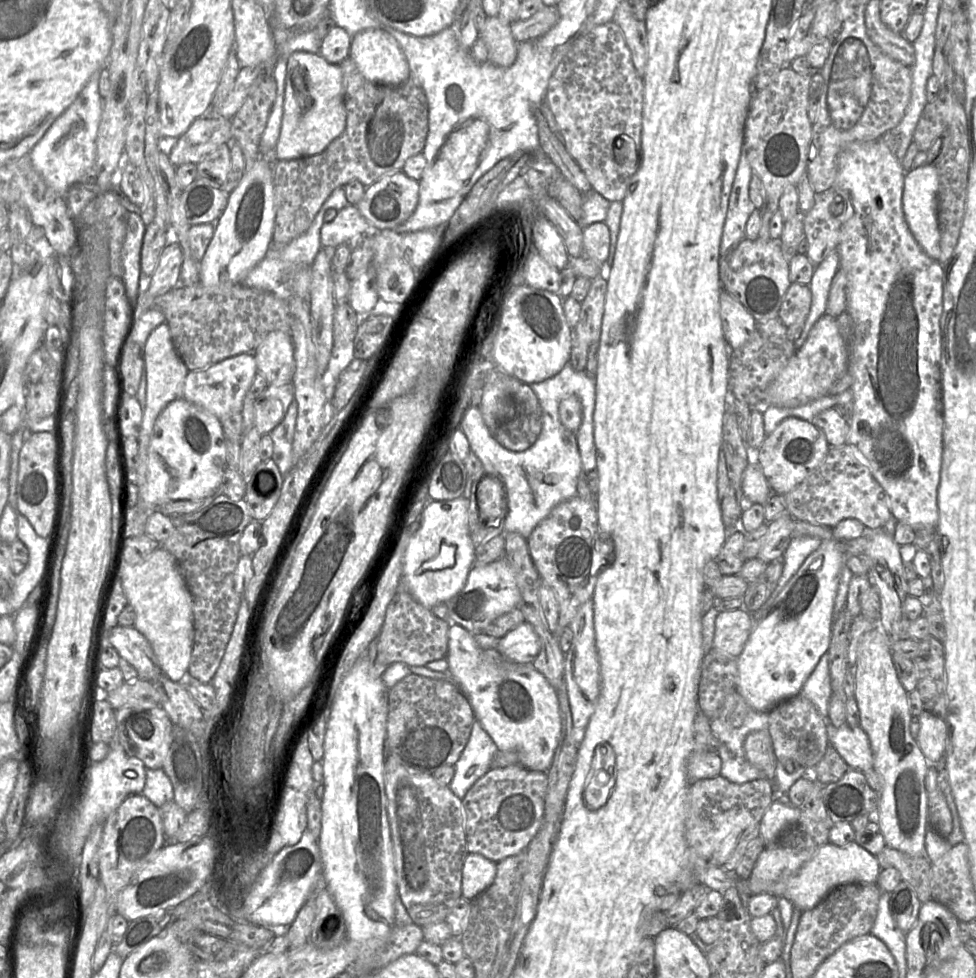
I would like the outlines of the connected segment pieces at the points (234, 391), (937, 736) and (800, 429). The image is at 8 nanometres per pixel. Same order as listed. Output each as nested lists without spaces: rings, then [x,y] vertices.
[[[253,353],[229,357],[205,369],[188,371],[182,397],[220,419],[230,413],[242,411],[244,398],[257,372]]]
[[[923,710],[918,716],[920,729],[916,741],[924,756],[933,761],[945,759],[948,727],[944,718]]]
[[[789,417],[783,420],[772,433],[766,435],[761,447],[752,454],[754,460],[760,465],[772,492],[785,495],[821,465],[829,449],[824,432],[813,422]]]

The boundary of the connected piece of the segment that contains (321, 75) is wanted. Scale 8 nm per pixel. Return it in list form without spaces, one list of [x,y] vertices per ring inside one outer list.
[[[297,51],[286,58],[285,96],[281,130],[275,147],[275,158],[269,160],[292,160],[322,153],[346,128],[347,113],[344,104],[343,75],[339,65],[328,63],[320,54]]]

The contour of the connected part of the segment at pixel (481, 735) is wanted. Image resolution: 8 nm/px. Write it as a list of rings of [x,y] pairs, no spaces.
[[[475,719],[465,748],[454,765],[455,773],[448,785],[451,791],[463,799],[473,784],[491,769],[498,748]]]

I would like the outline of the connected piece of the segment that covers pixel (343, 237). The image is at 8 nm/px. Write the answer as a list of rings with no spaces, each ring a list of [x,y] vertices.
[[[349,204],[338,211],[332,222],[324,223],[321,228],[321,244],[323,247],[338,247],[347,243],[356,246],[364,235],[374,235],[379,230],[366,220],[355,205]]]

